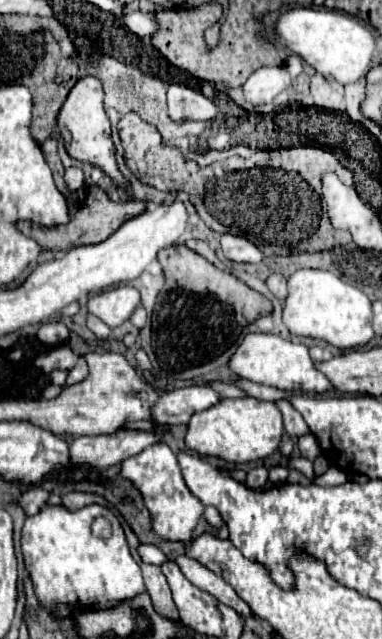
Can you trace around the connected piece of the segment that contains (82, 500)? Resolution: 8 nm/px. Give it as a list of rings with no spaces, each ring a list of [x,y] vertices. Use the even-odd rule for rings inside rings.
[[[71,491],[67,495],[63,495],[63,507],[69,509],[69,511],[77,511],[77,509],[83,509],[87,505],[93,505],[93,503],[99,503],[99,505],[107,505],[107,501],[103,497],[95,497],[91,493],[77,493],[77,491]]]

